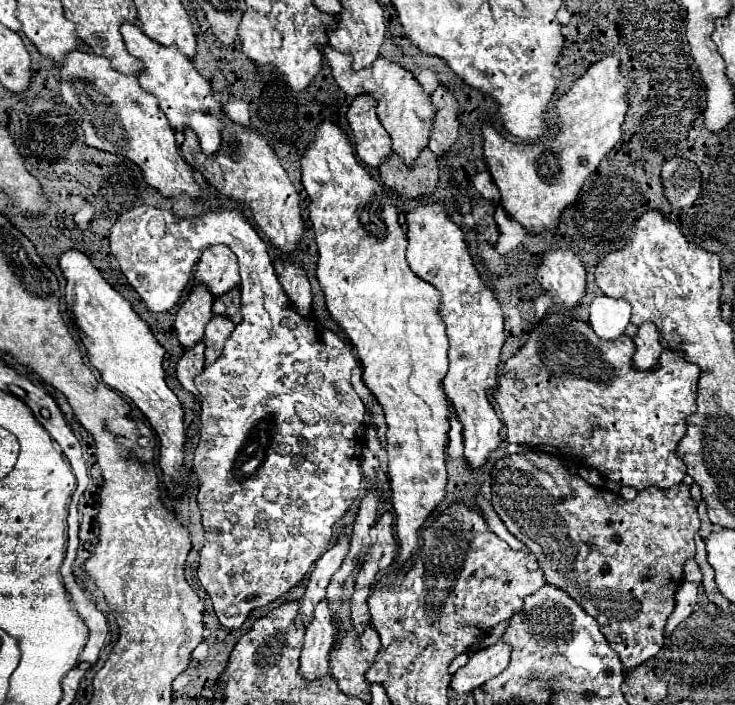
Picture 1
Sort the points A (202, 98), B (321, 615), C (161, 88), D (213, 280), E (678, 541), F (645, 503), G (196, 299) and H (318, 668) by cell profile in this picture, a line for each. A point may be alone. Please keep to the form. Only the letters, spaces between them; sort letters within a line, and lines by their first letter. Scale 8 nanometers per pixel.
A C
B H
D
E F
G

